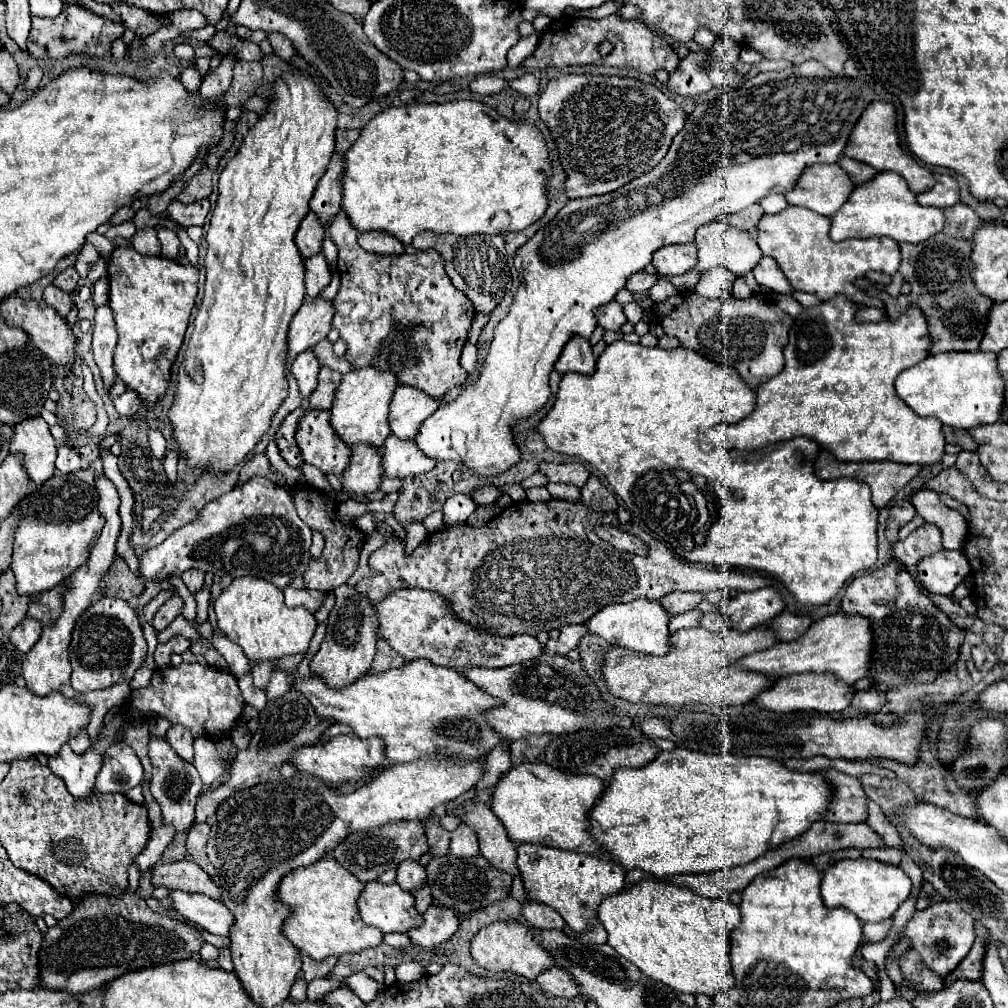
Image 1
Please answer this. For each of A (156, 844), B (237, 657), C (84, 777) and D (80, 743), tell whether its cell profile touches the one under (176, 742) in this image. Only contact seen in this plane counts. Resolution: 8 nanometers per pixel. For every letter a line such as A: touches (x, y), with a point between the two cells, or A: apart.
A: apart
B: apart
C: apart
D: apart

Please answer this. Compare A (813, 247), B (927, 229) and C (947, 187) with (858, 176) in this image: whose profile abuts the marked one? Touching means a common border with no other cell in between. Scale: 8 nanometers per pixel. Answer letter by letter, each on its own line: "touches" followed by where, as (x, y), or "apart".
A: apart
B: touches (867, 180)
C: apart

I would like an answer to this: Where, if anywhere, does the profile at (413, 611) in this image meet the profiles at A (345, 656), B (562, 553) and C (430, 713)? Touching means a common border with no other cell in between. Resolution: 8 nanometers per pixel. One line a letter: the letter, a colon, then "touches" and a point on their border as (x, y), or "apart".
A: touches (376, 620)
B: touches (455, 611)
C: touches (434, 663)

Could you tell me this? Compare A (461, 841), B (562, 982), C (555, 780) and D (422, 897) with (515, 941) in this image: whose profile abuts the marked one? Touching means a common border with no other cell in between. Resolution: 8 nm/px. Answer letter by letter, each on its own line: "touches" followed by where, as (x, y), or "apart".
A: apart
B: touches (543, 970)
C: apart
D: apart

